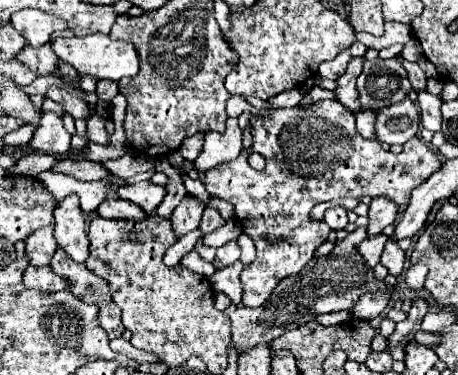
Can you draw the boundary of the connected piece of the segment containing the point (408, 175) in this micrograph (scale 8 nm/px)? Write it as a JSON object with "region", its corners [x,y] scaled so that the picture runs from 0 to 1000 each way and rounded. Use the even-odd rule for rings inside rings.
{"region":[[[703,267],[672,288],[624,288],[624,293],[598,293],[590,309],[550,309],[550,389],[533,395],[524,416],[507,432],[480,437],[450,459],[450,507],[459,523],[489,528],[511,544],[515,587],[528,603],[528,619],[541,624],[559,651],[559,693],[533,715],[524,731],[533,784],[528,811],[533,816],[568,816],[576,800],[594,784],[603,757],[620,747],[633,731],[655,725],[686,683],[686,667],[716,640],[716,624],[725,619],[712,592],[694,592],[677,581],[677,565],[690,544],[738,533],[738,528],[847,528],[865,544],[891,544],[895,512],[930,480],[930,469],[948,464],[956,448],[965,448],[965,427],[956,405],[934,395],[926,373],[904,363],[895,379],[882,384],[882,400],[873,411],[856,411],[830,389],[821,373],[803,373],[782,357],[773,304],[742,277],[738,267]],[[563,405],[581,421],[581,448],[555,453],[541,437],[541,411]]]}

